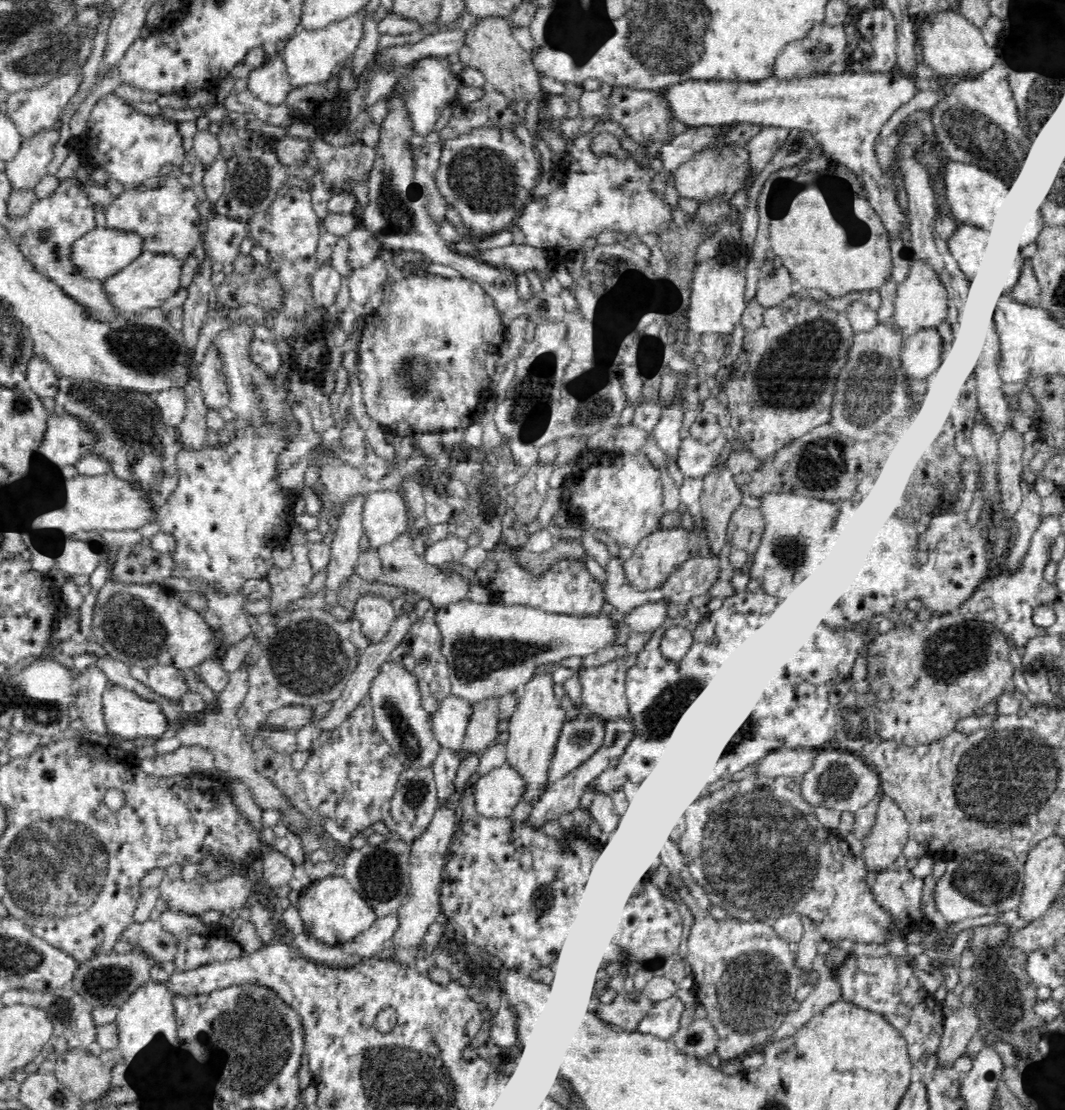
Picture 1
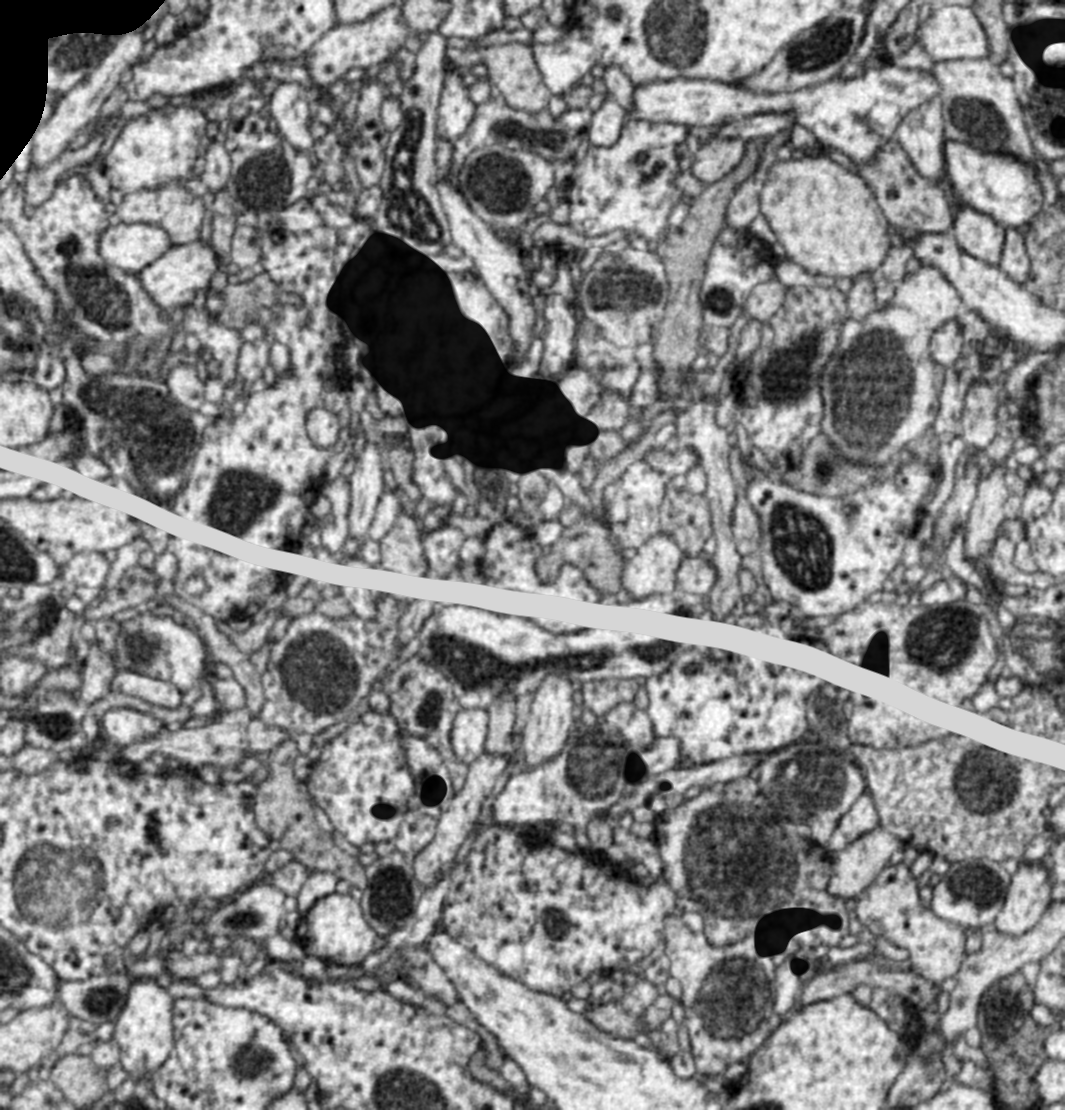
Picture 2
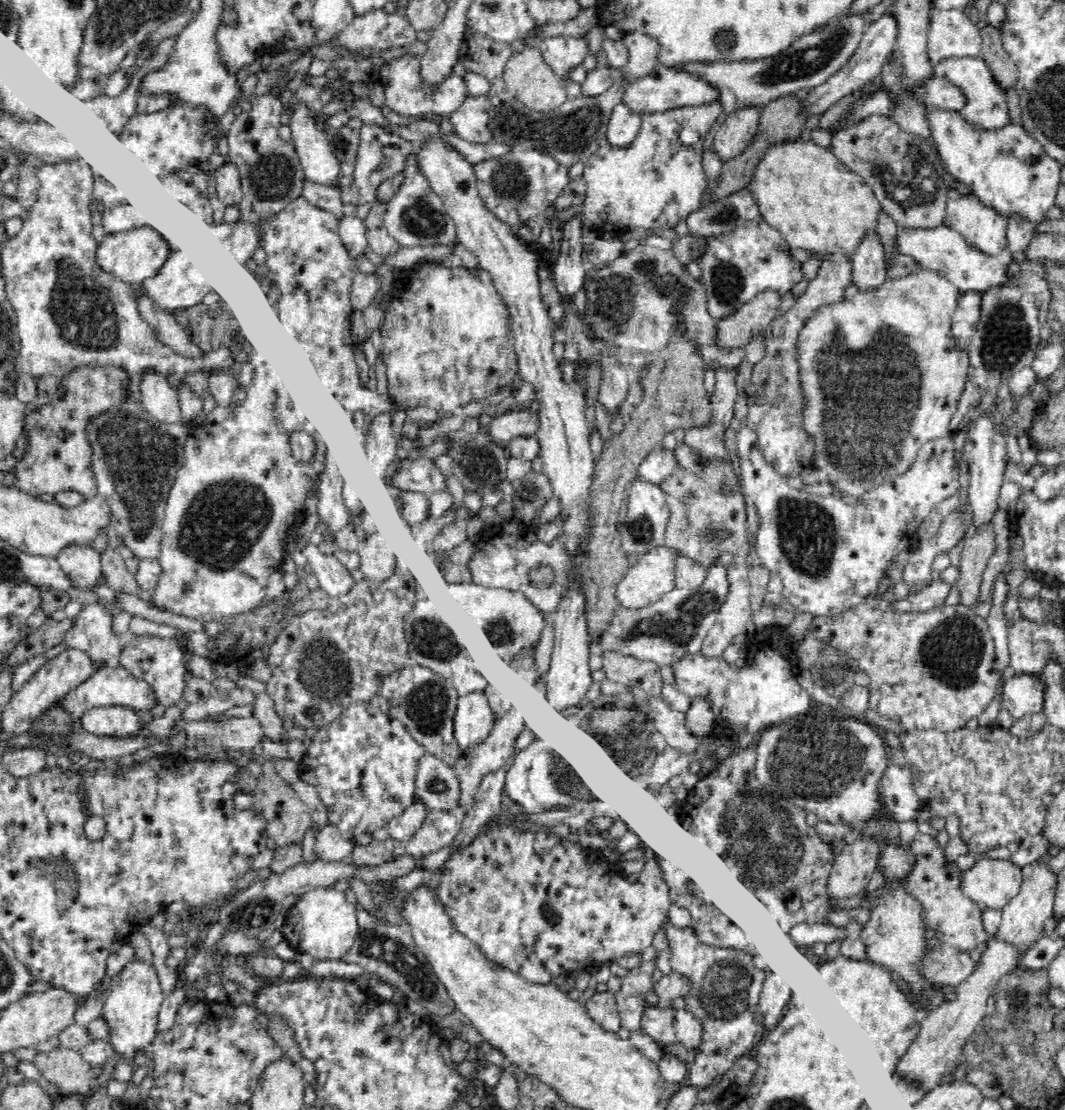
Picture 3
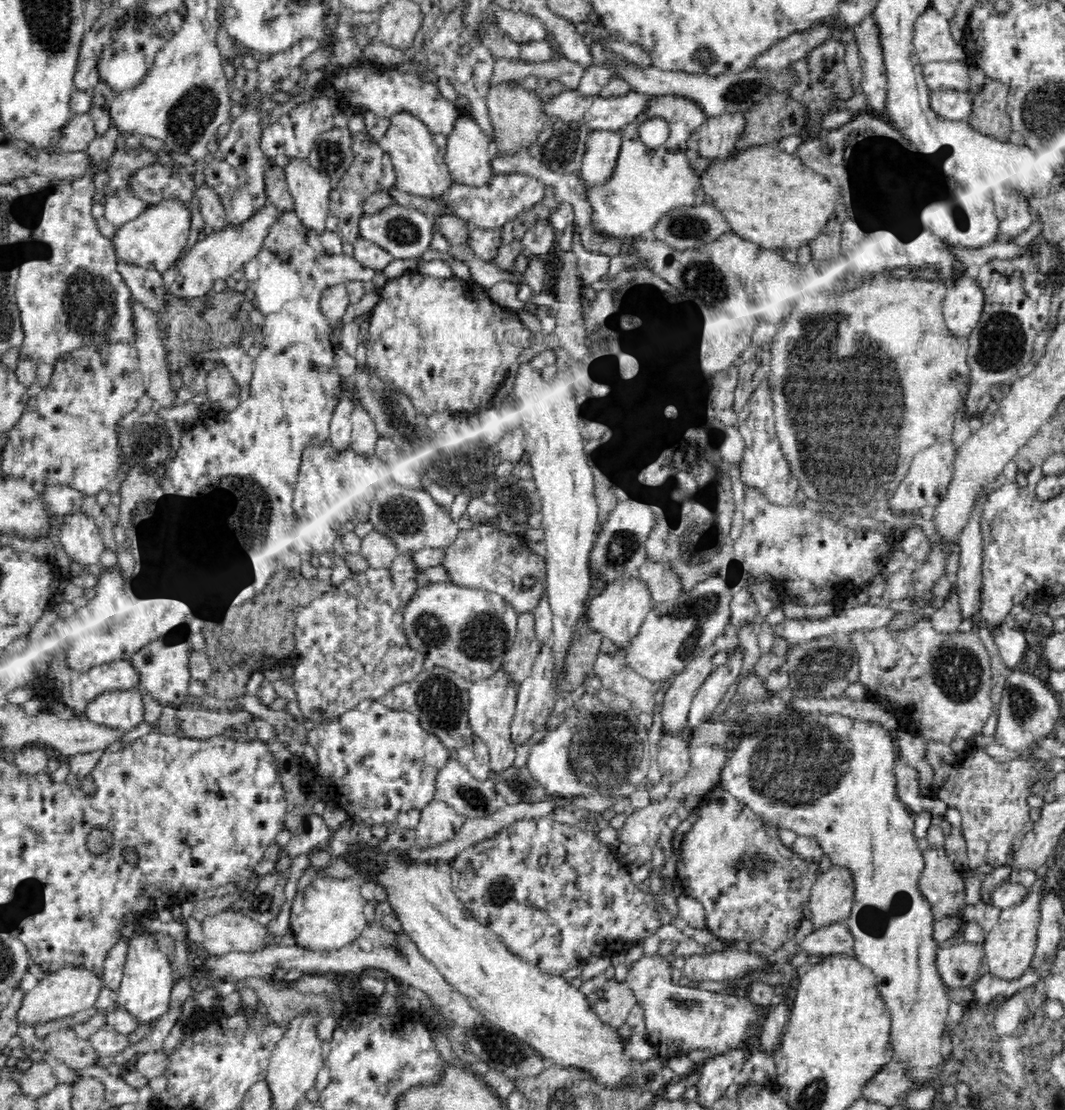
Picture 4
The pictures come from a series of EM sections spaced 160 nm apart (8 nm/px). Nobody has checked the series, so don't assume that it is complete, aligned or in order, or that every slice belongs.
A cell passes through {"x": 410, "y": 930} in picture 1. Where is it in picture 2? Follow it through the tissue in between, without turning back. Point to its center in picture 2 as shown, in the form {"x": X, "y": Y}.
{"x": 460, "y": 817}

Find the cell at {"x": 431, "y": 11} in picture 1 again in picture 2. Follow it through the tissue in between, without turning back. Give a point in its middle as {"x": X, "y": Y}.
{"x": 424, "y": 12}

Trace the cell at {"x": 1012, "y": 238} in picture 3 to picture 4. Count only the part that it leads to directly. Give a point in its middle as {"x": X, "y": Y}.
{"x": 1015, "y": 215}

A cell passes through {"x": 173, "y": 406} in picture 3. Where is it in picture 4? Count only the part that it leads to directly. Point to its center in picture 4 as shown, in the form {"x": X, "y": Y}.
{"x": 152, "y": 353}

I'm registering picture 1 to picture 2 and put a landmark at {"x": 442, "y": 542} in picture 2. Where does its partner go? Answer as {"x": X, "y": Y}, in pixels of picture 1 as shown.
{"x": 434, "y": 547}

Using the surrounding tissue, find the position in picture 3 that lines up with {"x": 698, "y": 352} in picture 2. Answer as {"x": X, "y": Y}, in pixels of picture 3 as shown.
{"x": 707, "y": 349}

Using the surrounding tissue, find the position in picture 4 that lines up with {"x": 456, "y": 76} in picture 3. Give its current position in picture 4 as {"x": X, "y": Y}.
{"x": 440, "y": 87}

